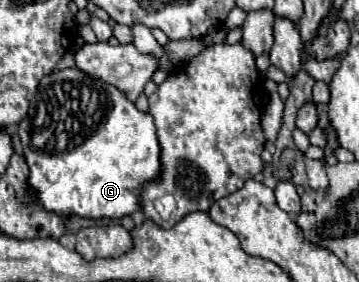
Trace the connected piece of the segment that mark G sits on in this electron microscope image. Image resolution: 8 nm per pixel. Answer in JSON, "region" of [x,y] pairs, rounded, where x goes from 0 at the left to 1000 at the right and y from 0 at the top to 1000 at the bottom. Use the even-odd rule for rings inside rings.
{"region":[[[187,241],[187,248],[153,248],[142,255],[136,270],[125,270],[114,291],[109,291],[109,312],[81,369],[81,397],[75,411],[58,426],[53,454],[47,454],[47,475],[58,489],[58,511],[64,511],[64,553],[75,567],[75,589],[81,589],[81,624],[75,624],[75,660],[81,674],[97,688],[97,709],[86,709],[81,723],[103,723],[114,730],[120,745],[131,752],[153,752],[164,766],[226,766],[226,773],[253,773],[253,780],[287,780],[287,773],[343,773],[343,766],[359,766],[370,752],[387,745],[387,674],[393,674],[393,652],[409,645],[409,638],[426,638],[443,624],[443,504],[437,504],[437,468],[432,468],[432,440],[421,426],[421,404],[415,397],[387,397],[376,383],[370,362],[359,362],[320,305],[309,298],[287,298],[281,284],[259,284],[248,277],[242,262],[231,262],[226,248],[214,241]],[[103,411],[120,411],[120,440],[97,440],[97,418]]]}

